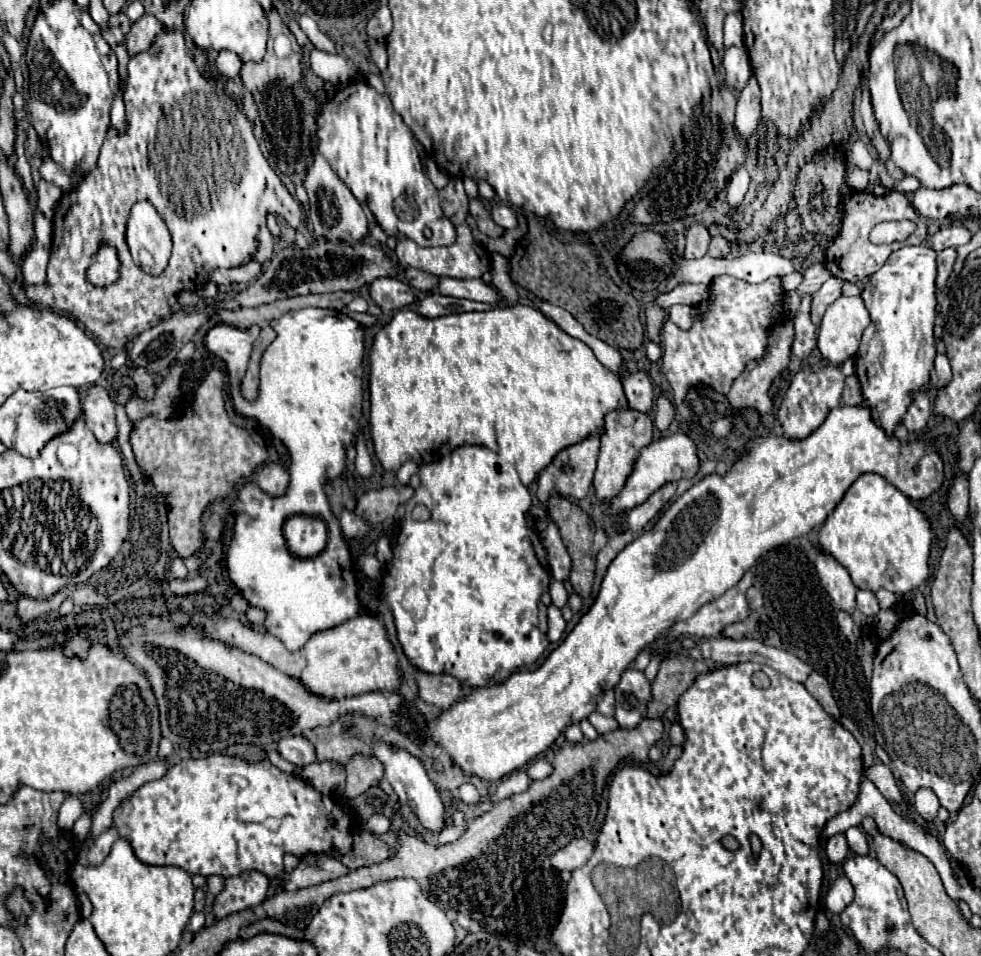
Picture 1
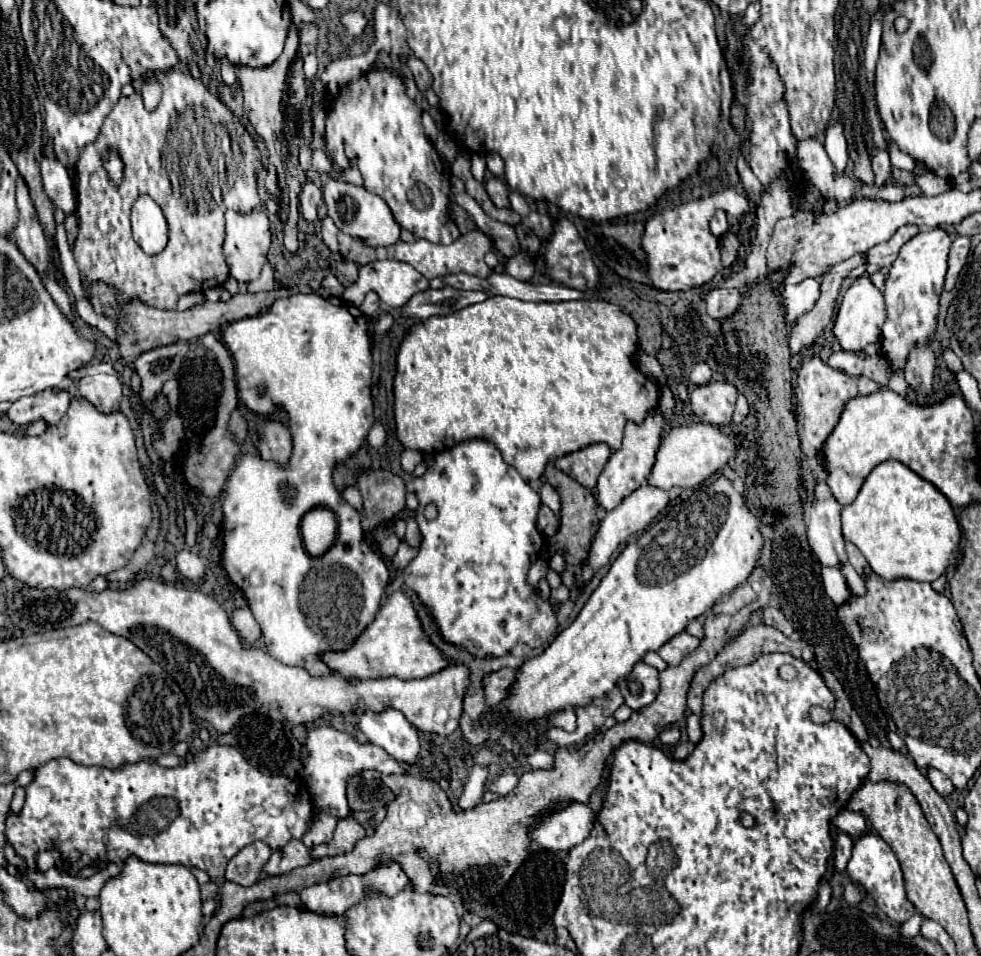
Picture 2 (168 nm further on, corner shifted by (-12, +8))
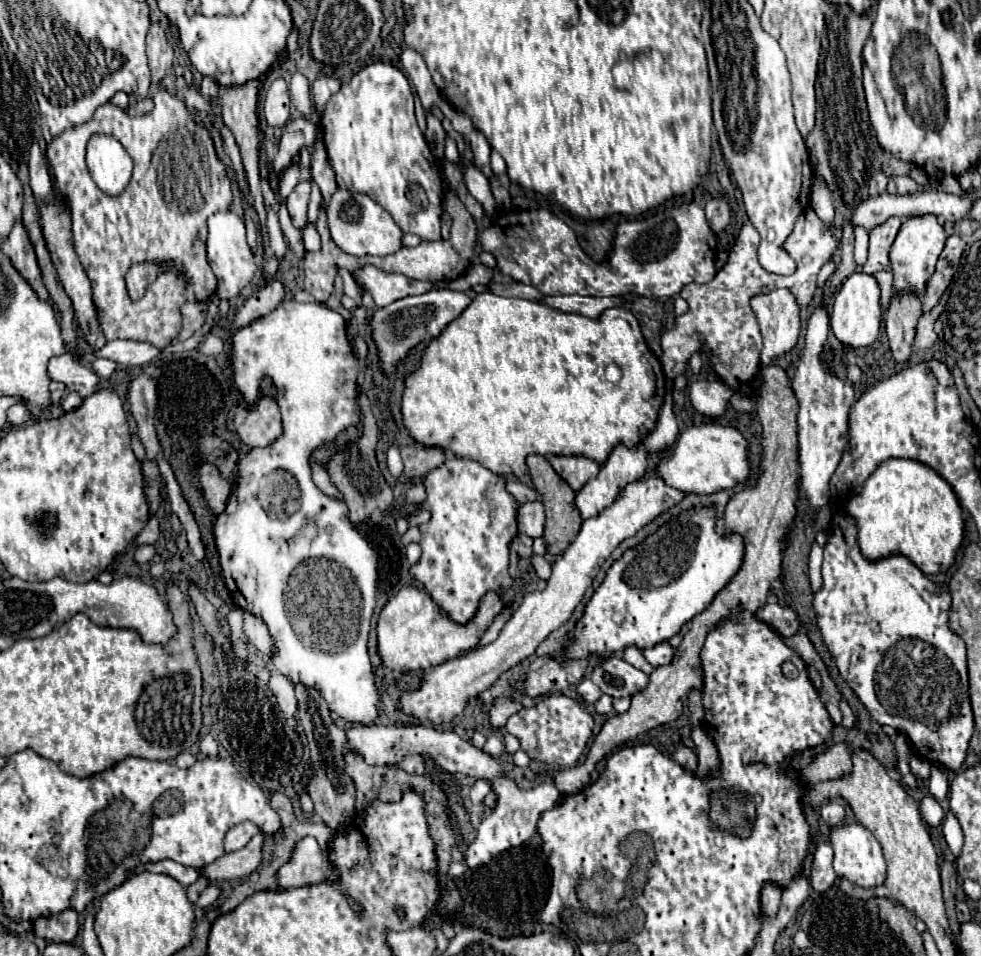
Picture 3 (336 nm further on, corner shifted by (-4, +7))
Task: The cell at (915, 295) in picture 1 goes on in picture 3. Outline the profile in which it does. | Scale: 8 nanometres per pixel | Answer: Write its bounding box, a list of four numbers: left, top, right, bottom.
[890,216,946,296]

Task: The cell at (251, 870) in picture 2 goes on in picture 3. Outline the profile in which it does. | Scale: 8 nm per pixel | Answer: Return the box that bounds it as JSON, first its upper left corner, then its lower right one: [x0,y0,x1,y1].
[224,822,260,854]

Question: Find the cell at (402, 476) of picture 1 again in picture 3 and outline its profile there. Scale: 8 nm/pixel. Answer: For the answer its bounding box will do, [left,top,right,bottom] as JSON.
[388,446,404,478]

